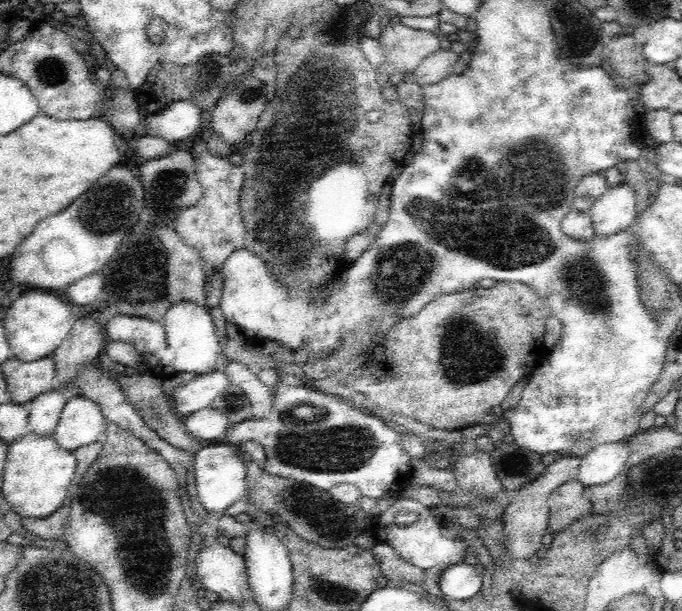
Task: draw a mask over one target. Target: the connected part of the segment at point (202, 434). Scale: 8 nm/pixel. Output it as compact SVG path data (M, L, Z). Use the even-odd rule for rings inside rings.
M210 406L189 414L185 422L186 432L200 440L222 438L229 426L226 415L220 409Z

